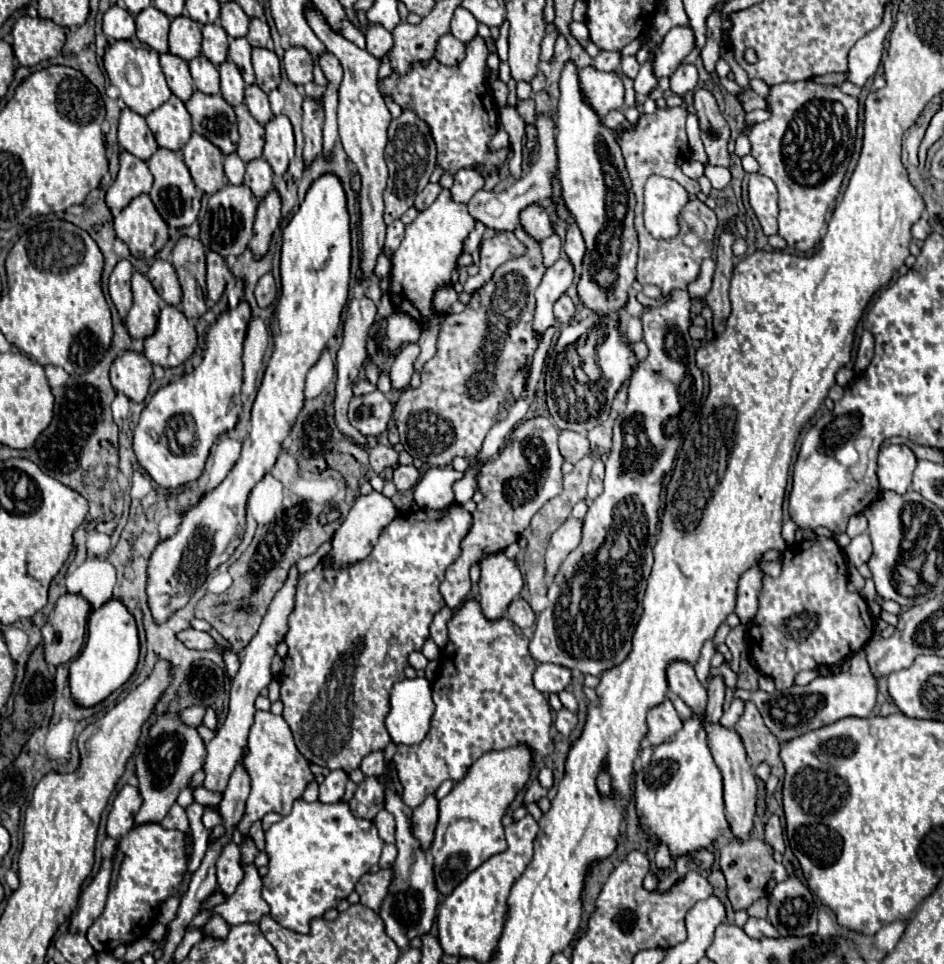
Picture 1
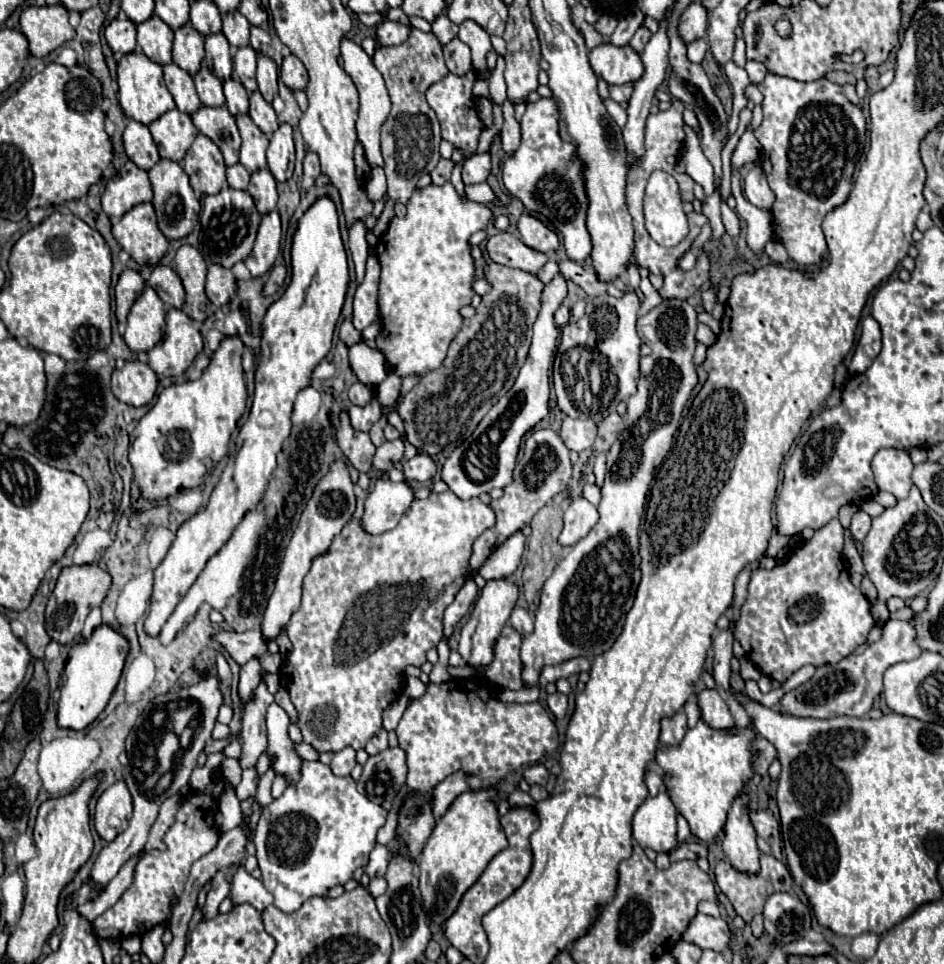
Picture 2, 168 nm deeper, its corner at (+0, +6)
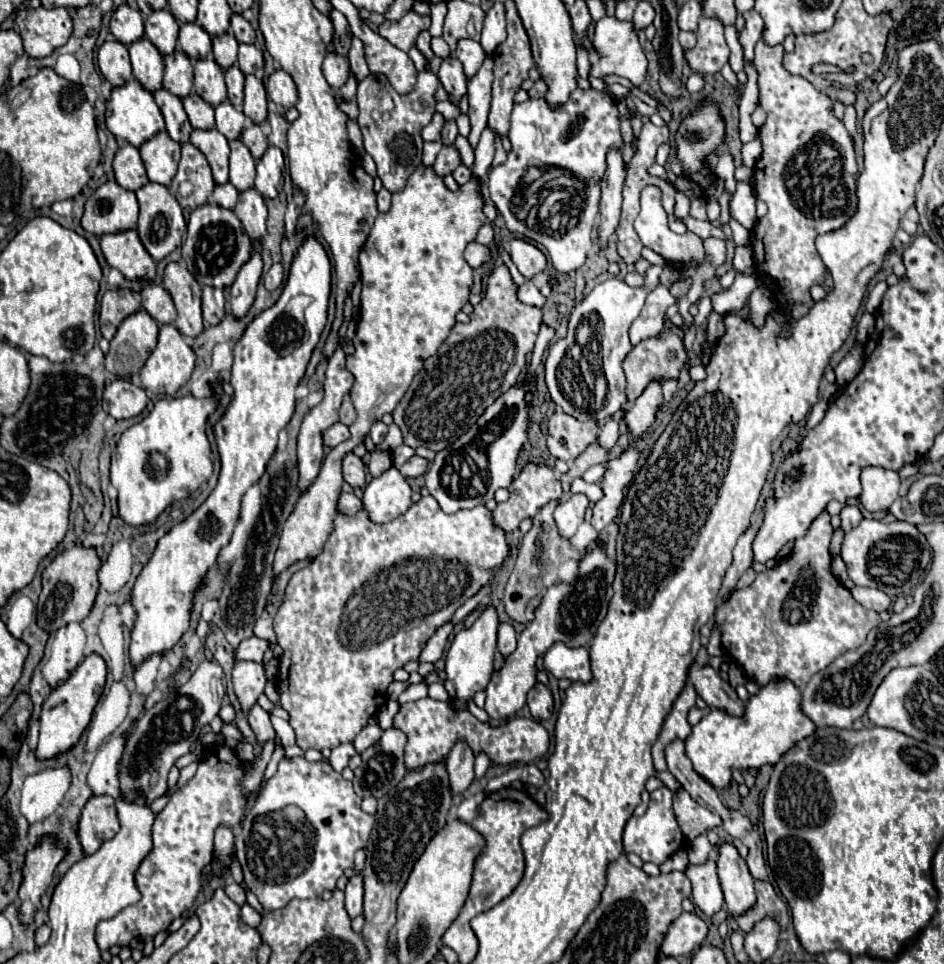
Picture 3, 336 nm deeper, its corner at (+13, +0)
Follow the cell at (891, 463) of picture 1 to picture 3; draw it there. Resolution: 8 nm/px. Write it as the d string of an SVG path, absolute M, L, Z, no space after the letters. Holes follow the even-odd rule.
M867 466L861 472L861 502L869 512L885 512L893 500L897 498L899 490L899 474L889 468L875 468Z

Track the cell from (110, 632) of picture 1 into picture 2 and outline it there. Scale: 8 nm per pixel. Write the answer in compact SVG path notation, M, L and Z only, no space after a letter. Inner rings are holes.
M102 624L92 632L88 642L80 640L72 646L68 654L66 668L60 676L60 702L58 702L58 726L68 730L84 730L92 724L98 714L106 708L124 668L124 660L128 654L128 640L114 632L110 626Z

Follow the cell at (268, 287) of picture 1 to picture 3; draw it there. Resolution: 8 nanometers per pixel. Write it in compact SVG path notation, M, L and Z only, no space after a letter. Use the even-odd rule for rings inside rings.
M273 264L271 270L263 276L263 284L267 290L275 290L279 288L283 282L283 266L281 264Z

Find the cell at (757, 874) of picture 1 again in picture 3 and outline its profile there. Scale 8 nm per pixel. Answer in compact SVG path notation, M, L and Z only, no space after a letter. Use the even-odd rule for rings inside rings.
M755 880L755 892L757 892L757 902L747 912L743 912L743 916L731 916L731 920L743 932L751 932L753 924L765 916L775 918L781 924L781 928L785 928L789 922L789 910L787 910L787 904L781 900L781 896L771 886L771 882Z

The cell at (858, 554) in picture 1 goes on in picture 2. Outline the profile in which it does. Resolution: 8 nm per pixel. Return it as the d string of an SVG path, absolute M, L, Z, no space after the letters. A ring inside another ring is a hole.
M856 512L854 514L854 518L852 518L852 524L850 524L850 530L852 530L852 536L854 536L854 540L864 540L866 538L866 534L868 534L868 530L870 530L870 522L872 522L872 518L866 514L866 512Z

